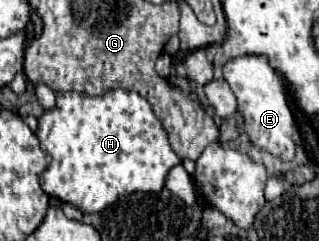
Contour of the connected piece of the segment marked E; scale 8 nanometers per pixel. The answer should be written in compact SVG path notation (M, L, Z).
M242 55L230 59L222 67L224 79L238 99L238 115L244 119L244 129L250 135L252 143L260 149L270 151L282 161L290 161L294 157L294 117L286 101L286 91L280 75L270 67L266 55Z

